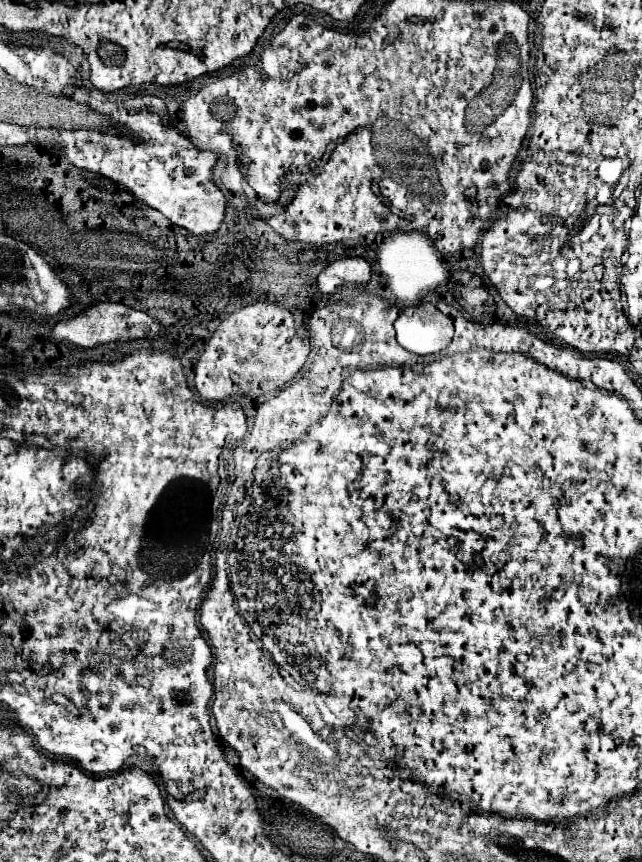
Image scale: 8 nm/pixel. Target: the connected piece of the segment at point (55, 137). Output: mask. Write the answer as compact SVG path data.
M144 95L128 99L120 105L98 103L94 111L110 115L116 127L128 127L132 137L102 135L98 131L76 131L76 129L42 129L38 127L38 145L62 145L62 151L56 151L60 159L68 163L100 173L120 185L126 185L128 191L152 209L160 211L174 225L188 229L194 235L208 235L220 229L220 223L226 213L226 197L214 183L214 165L218 161L216 153L200 151L192 145L190 139L180 135L164 117L160 107L166 107L162 99Z

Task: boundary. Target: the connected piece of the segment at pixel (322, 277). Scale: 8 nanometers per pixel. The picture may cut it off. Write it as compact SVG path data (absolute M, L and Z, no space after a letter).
M346 257L340 261L330 263L318 275L318 289L322 293L334 295L338 289L348 285L362 285L370 281L370 263L362 257Z

